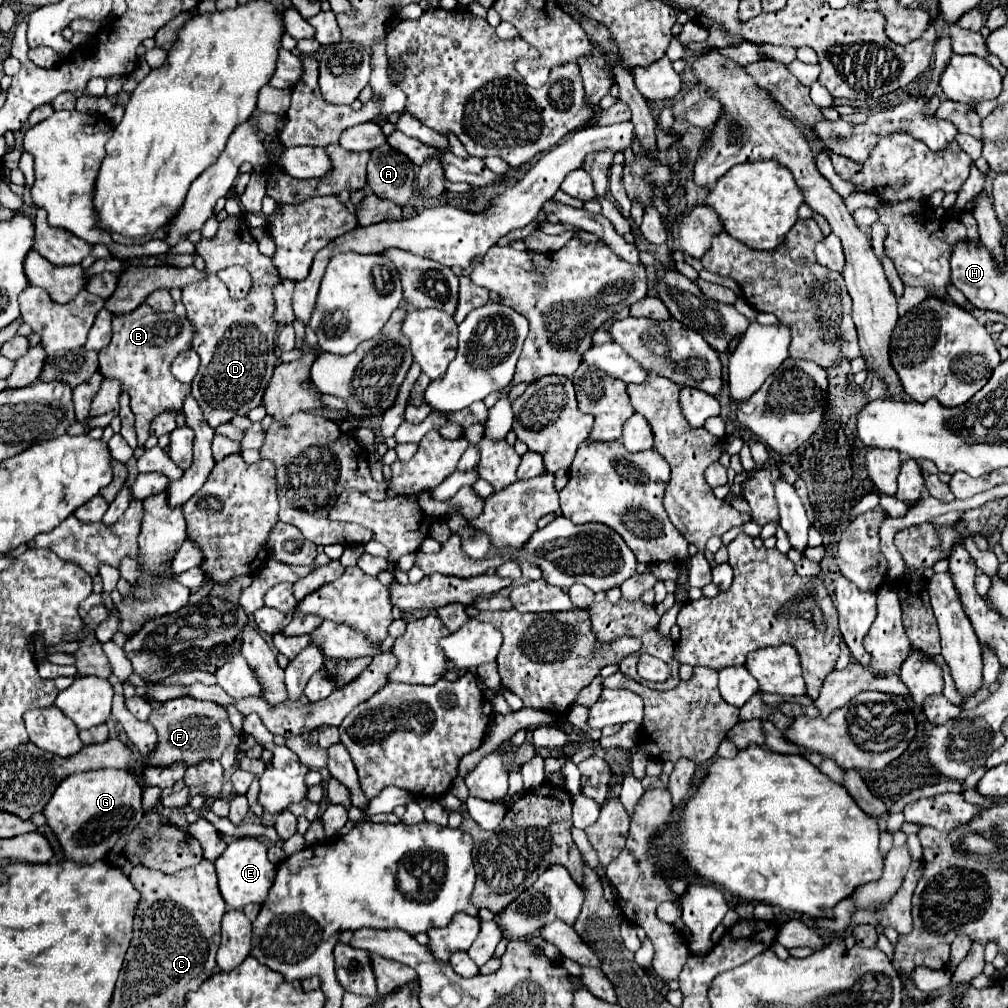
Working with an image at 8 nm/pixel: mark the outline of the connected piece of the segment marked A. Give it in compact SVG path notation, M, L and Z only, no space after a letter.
M384 143L380 149L374 149L368 161L368 187L388 201L396 201L396 205L404 207L414 191L416 171L412 161L390 149Z

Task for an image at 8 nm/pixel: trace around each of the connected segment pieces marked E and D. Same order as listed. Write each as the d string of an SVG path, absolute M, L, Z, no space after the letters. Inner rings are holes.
M242 837L242 839L234 839L226 847L226 851L216 859L214 865L218 873L218 885L228 907L242 909L248 903L262 903L266 899L276 875L276 865L268 861L266 849L268 847L262 841L252 837Z
M228 215L220 223L214 239L196 243L196 253L206 261L206 277L182 289L182 303L186 305L188 321L194 327L192 349L200 355L200 369L192 381L192 395L200 403L208 425L216 429L232 417L246 415L250 409L258 407L262 393L270 383L276 367L274 335L278 331L278 325L272 319L272 289L280 283L280 277L272 259L258 251L258 243L250 235L244 215ZM230 265L242 265L252 275L252 287L240 301L228 295L226 285L216 275Z

